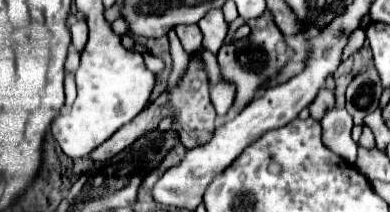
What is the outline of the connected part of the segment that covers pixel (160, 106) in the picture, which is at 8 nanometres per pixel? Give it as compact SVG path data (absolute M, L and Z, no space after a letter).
M193 56L191 64L185 72L185 76L179 80L177 88L163 92L155 102L151 102L139 116L137 120L125 124L125 128L121 128L121 132L117 132L117 136L113 136L113 140L107 140L105 144L101 144L101 148L95 148L89 158L93 162L105 162L111 160L115 154L119 154L121 150L125 150L127 146L131 146L139 136L143 136L147 130L155 130L157 124L165 118L165 116L173 116L175 124L173 128L177 128L177 132L181 134L181 144L187 148L195 148L197 144L205 144L205 140L209 140L213 136L213 128L217 122L217 114L213 110L213 104L209 100L209 90L211 84L207 80L207 74L203 70L203 64Z

